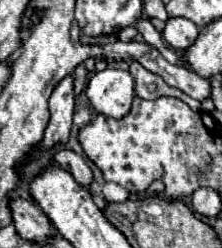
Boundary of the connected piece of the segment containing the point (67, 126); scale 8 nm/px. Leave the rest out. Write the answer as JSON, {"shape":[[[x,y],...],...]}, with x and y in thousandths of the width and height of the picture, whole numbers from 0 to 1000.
{"shape":[[[302,302],[230,375],[221,448],[230,480],[203,520],[203,552],[185,569],[185,609],[221,609],[257,577],[302,577],[320,528],[329,472],[329,310]]]}

